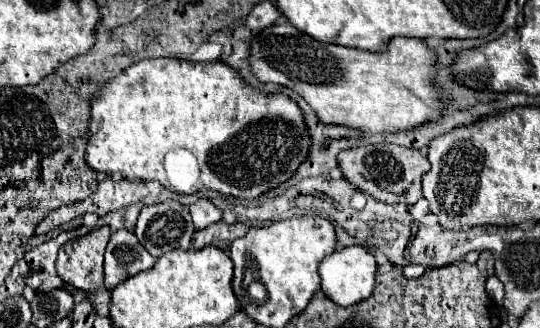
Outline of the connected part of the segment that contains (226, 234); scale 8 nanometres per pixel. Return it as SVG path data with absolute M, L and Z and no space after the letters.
M220 220L220 222L216 222L216 224L210 224L210 226L204 228L204 230L194 232L194 236L192 236L192 246L194 246L196 250L200 250L200 248L212 244L212 246L218 246L218 248L222 248L222 250L228 250L234 238L236 238L236 236L234 236L232 228L230 228L226 222Z

